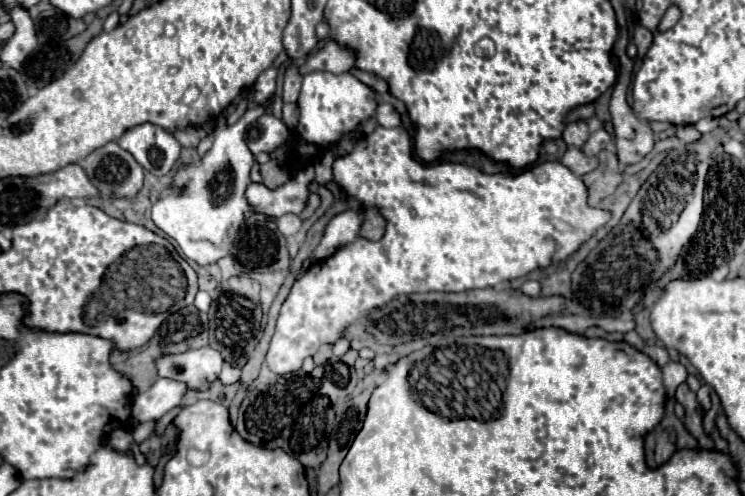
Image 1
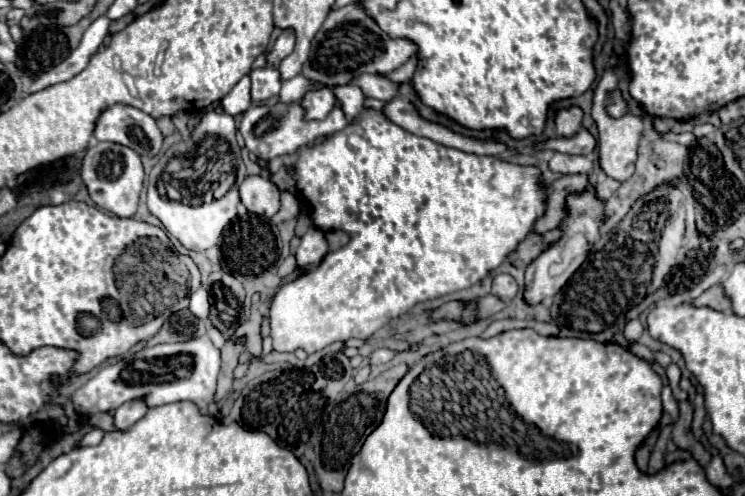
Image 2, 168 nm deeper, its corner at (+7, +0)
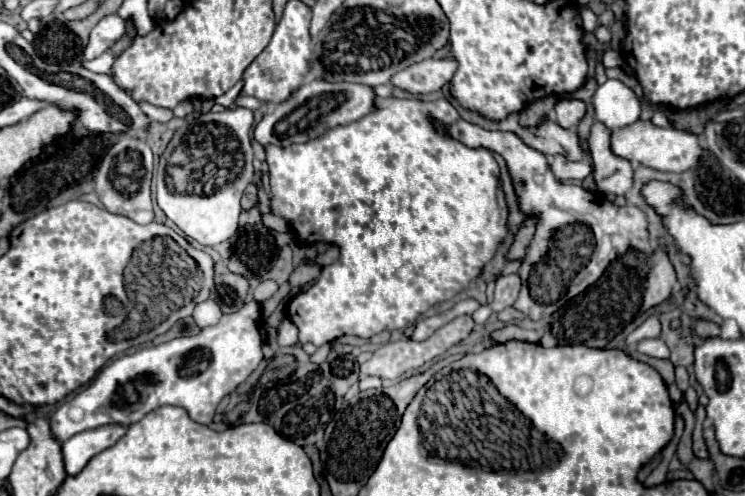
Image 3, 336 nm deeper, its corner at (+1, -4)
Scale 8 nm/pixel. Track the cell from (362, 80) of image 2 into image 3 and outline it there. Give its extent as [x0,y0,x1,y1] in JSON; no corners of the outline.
[392,57,458,95]

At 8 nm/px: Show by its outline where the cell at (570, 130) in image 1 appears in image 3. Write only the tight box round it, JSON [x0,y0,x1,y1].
[556,99,586,127]

